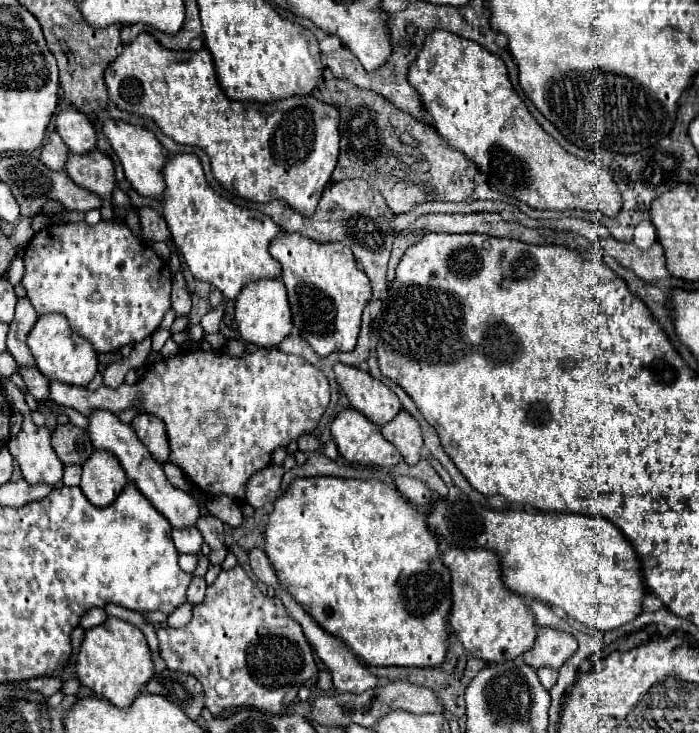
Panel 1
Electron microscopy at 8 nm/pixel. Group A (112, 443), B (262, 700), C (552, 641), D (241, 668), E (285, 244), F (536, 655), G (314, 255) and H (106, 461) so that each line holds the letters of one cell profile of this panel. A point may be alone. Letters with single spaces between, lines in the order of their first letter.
A
B D
C F
E G
H

